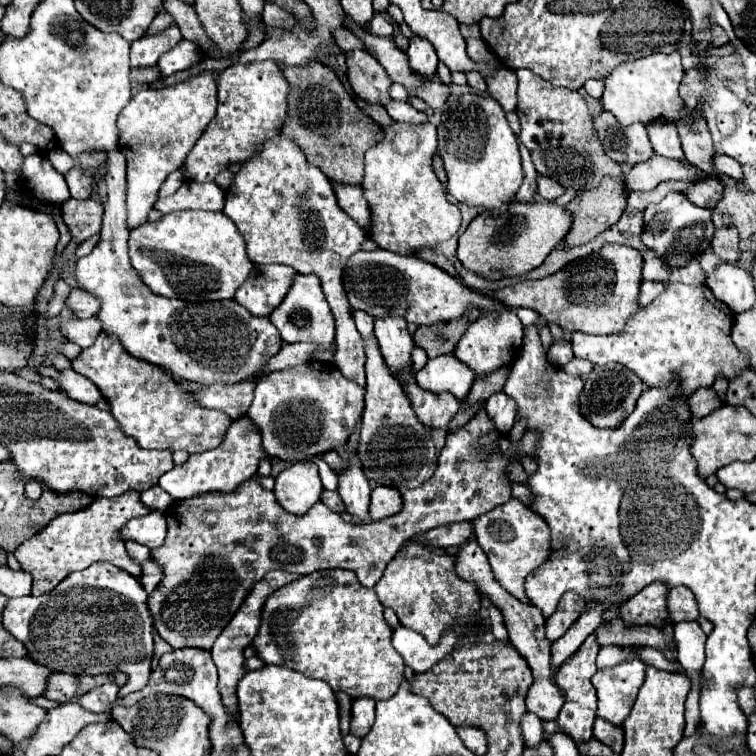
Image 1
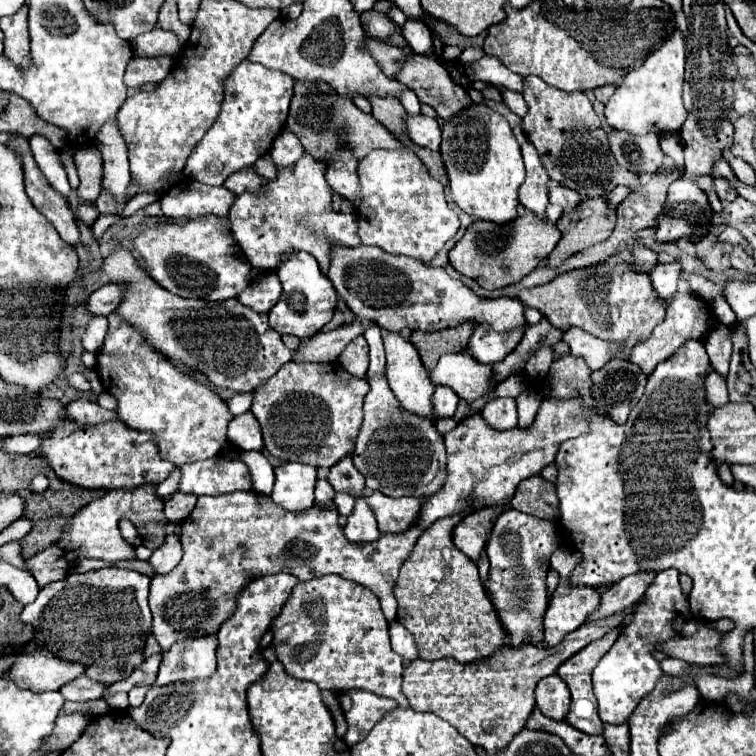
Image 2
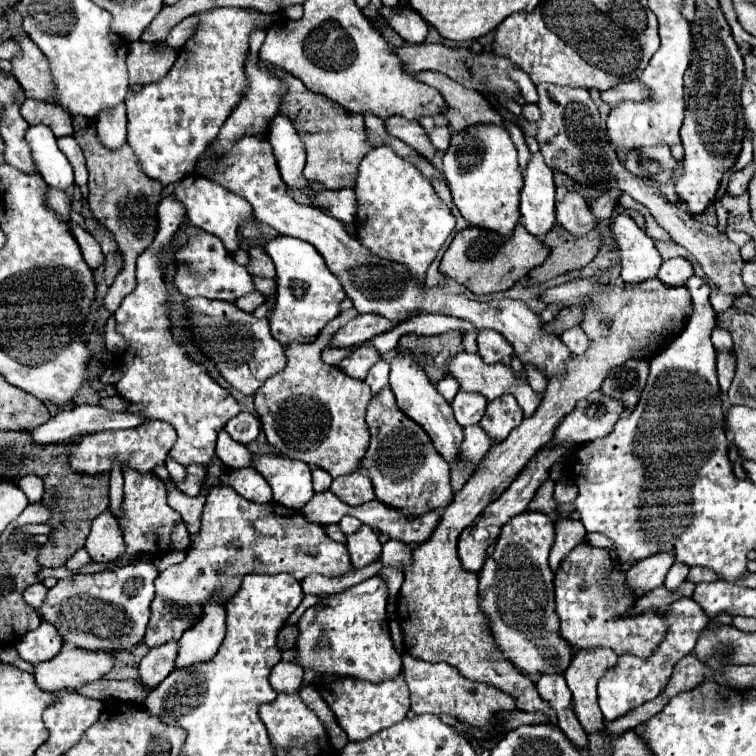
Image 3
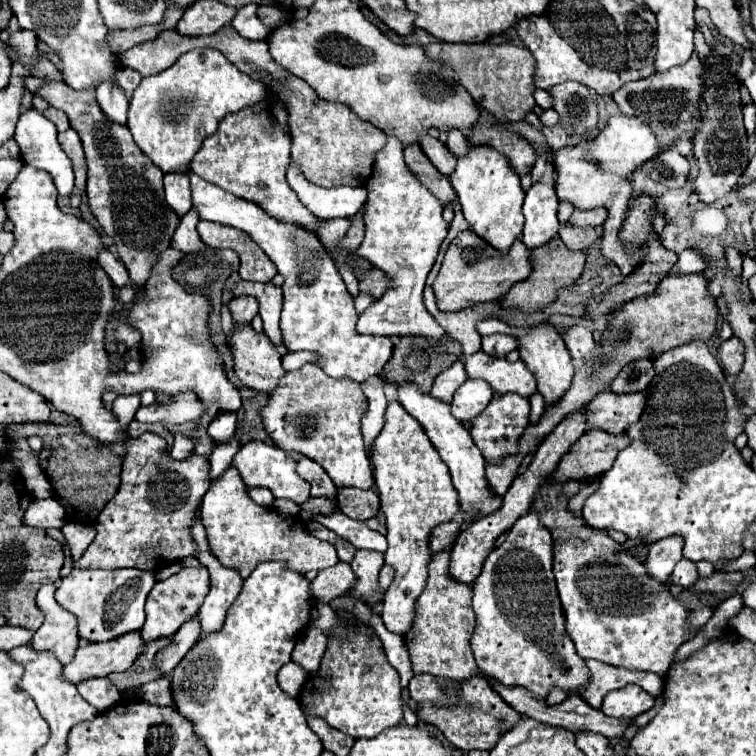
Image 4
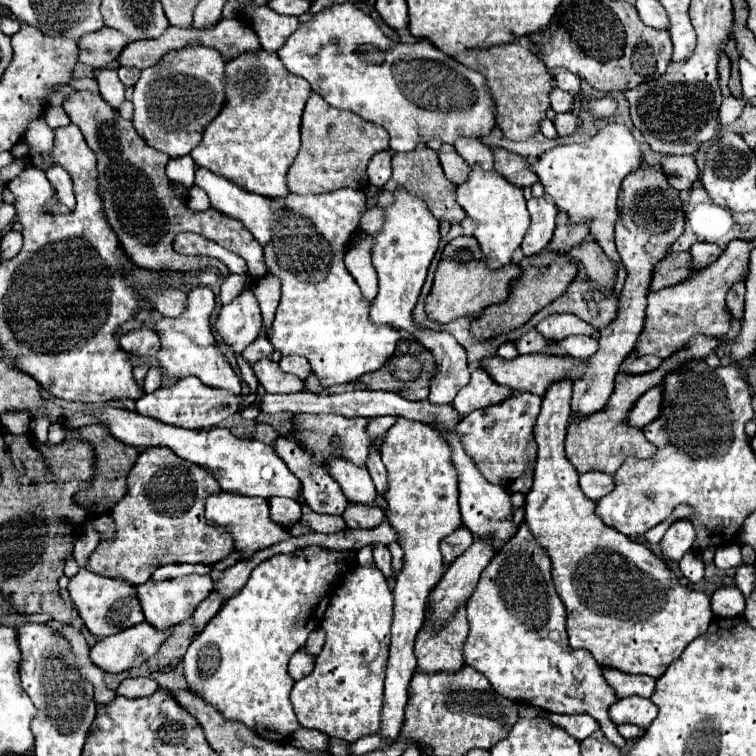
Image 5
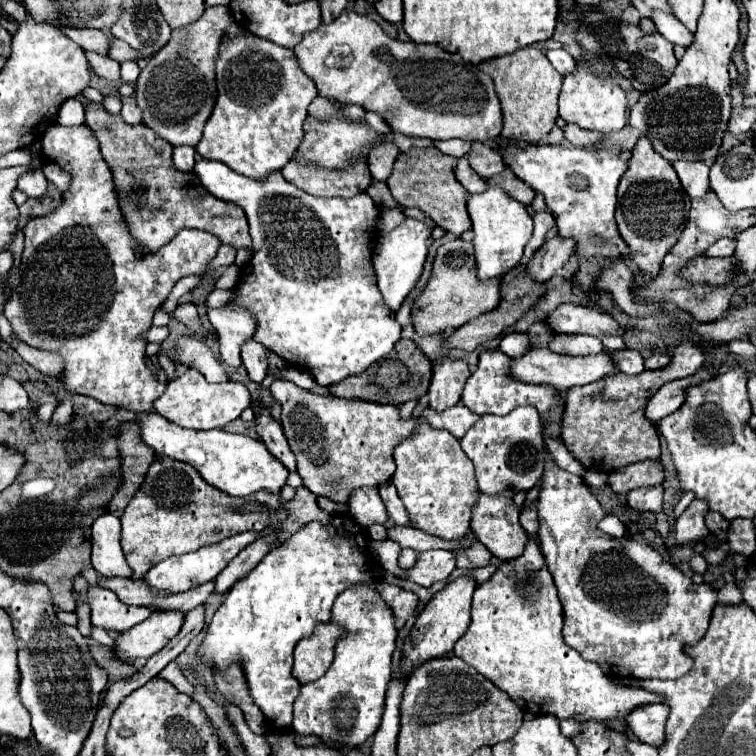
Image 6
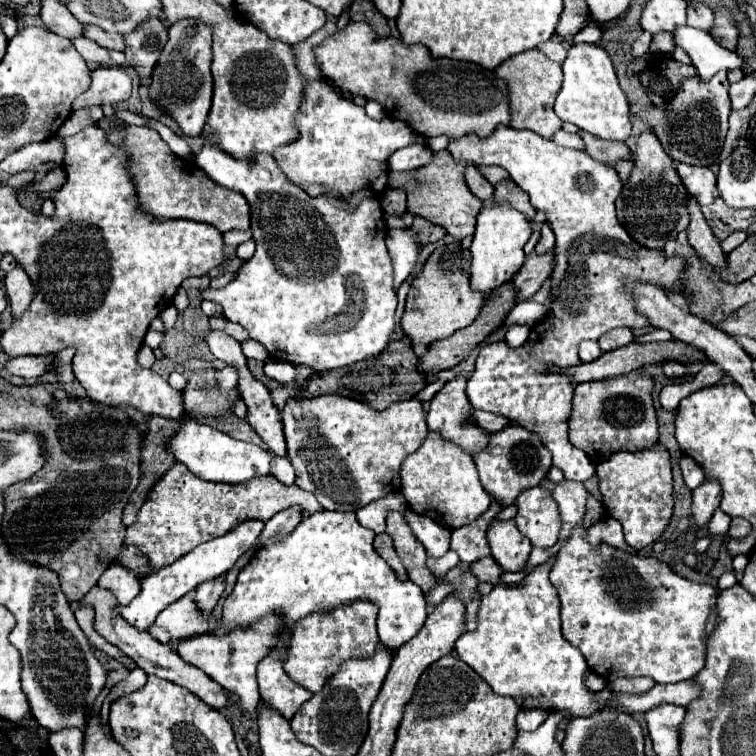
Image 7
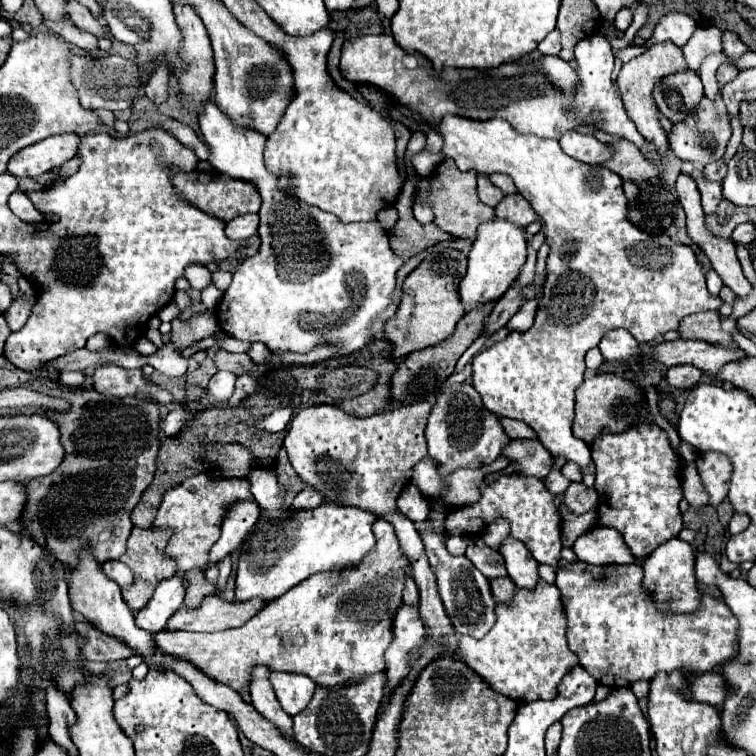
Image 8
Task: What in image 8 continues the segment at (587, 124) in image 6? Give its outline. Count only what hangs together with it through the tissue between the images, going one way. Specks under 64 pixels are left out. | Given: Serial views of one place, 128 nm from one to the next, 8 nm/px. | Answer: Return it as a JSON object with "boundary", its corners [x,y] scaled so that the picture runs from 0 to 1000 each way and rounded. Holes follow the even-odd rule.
{"boundary":[[[786,45],[772,50],[765,61],[762,61],[762,98],[767,103],[767,116],[759,119],[759,153],[780,153],[786,146],[794,148],[796,159],[791,161],[791,167],[804,175],[804,177],[817,177],[825,180],[828,185],[839,188],[844,193],[844,198],[854,198],[854,204],[862,201],[860,190],[852,185],[852,180],[841,172],[839,161],[831,156],[825,140],[823,140],[823,130],[817,127],[817,122],[810,114],[810,90],[812,90],[812,74],[810,74],[810,61],[804,56],[802,48],[796,45]]]}

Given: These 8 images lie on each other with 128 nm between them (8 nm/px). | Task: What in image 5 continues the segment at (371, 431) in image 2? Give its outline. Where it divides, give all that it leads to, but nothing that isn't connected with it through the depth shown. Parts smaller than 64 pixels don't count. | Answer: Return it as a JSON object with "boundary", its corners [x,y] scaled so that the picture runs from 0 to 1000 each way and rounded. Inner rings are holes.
{"boundary":[[[526,553],[526,558],[513,569],[503,601],[513,622],[513,690],[532,709],[529,722],[534,728],[534,751],[521,775],[519,852],[511,884],[505,960],[500,968],[505,976],[521,981],[532,963],[540,905],[545,889],[550,886],[548,844],[561,828],[561,804],[569,780],[590,757],[579,720],[611,696],[611,683],[606,669],[606,624],[598,614],[598,593],[579,569],[558,558]]]}

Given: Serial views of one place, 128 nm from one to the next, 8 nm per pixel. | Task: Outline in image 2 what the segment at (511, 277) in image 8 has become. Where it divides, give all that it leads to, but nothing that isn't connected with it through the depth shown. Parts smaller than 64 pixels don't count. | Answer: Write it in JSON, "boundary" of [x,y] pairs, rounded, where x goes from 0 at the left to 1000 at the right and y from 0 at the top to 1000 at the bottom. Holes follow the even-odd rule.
{"boundary":[[[624,138],[608,153],[585,167],[582,204],[593,230],[593,249],[601,270],[630,291],[656,296],[677,294],[685,286],[685,249],[693,241],[688,193],[675,164],[640,138]]]}

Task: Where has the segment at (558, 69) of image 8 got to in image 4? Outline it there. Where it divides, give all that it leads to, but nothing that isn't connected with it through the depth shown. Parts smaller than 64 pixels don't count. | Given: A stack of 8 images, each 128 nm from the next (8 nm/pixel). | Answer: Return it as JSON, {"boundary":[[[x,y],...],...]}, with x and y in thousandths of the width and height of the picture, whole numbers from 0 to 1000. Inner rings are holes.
{"boundary":[[[571,56],[563,61],[566,77],[603,90],[603,106],[619,116],[622,127],[659,159],[688,161],[706,146],[706,90],[709,79],[698,63],[683,58],[590,58]]]}

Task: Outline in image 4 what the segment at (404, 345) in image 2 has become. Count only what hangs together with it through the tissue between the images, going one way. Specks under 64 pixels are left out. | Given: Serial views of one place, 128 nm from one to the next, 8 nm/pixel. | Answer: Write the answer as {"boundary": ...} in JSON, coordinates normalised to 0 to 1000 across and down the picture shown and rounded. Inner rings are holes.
{"boundary":[[[526,508],[526,521],[529,521],[529,534],[537,540],[537,545],[542,550],[548,550],[558,561],[569,585],[577,590],[585,608],[595,619],[601,646],[606,648],[608,672],[614,677],[619,677],[622,683],[627,683],[624,688],[656,677],[656,672],[664,669],[664,656],[656,656],[653,651],[648,651],[648,643],[646,643],[646,635],[640,627],[643,611],[635,603],[635,595],[630,593],[630,587],[624,585],[622,571],[598,550],[595,534],[582,532],[582,529],[571,526],[569,521],[556,519],[556,513],[550,513],[550,508]]]}

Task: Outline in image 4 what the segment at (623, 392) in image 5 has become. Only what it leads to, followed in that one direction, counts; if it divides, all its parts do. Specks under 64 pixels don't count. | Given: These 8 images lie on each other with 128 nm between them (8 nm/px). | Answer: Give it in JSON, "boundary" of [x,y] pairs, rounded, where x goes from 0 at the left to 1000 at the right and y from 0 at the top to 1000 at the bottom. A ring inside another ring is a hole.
{"boundary":[[[780,566],[762,582],[751,601],[741,608],[733,632],[735,635],[770,635],[775,630],[794,630],[804,624],[817,603],[833,587],[828,574],[804,574],[796,566]]]}

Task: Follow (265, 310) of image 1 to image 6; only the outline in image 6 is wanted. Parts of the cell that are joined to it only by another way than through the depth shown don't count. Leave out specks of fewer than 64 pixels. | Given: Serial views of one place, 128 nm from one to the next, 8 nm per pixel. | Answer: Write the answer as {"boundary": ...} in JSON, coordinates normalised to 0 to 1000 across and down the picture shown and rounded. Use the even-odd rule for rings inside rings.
{"boundary":[[[312,407],[275,410],[275,423],[288,442],[294,479],[304,487],[317,487],[317,458],[333,447],[339,423],[333,423],[331,413],[317,413]]]}

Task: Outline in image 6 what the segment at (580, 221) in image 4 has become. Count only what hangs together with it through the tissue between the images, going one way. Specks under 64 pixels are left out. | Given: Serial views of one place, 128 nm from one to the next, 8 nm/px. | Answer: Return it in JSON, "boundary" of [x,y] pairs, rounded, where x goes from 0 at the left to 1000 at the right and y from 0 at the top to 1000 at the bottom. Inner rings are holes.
{"boundary":[[[735,312],[714,325],[714,331],[696,349],[696,360],[704,370],[725,373],[735,362],[735,357],[746,352],[746,347],[757,339],[757,333],[759,333],[759,317],[754,315],[746,317]]]}

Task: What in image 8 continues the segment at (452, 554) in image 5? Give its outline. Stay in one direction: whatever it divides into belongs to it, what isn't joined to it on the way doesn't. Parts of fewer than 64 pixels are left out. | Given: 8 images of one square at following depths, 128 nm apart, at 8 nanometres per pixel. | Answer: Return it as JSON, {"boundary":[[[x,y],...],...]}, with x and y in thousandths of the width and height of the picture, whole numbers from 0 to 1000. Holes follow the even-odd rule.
{"boundary":[[[672,762],[653,765],[653,767],[648,767],[648,772],[651,772],[651,786],[653,786],[656,796],[675,796],[683,786],[683,775]]]}

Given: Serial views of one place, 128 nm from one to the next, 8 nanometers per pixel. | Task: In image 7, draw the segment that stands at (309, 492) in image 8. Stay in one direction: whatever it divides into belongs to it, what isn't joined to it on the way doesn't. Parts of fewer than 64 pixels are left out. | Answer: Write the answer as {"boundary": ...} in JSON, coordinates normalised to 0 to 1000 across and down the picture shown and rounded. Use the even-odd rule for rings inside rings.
{"boundary":[[[386,669],[386,672],[378,672],[378,675],[373,675],[373,677],[368,677],[362,685],[357,685],[354,690],[352,690],[352,696],[349,696],[349,701],[347,701],[347,706],[344,706],[344,712],[341,712],[341,725],[344,725],[344,720],[349,720],[354,712],[376,712],[378,706],[384,706],[389,698],[392,698],[392,693],[399,688],[399,675],[394,672],[394,669]]]}

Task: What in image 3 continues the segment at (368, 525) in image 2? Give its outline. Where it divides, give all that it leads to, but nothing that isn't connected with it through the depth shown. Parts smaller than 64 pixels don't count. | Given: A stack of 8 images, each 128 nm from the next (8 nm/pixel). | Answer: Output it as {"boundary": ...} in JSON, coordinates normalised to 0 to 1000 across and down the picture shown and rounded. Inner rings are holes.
{"boundary":[[[479,696],[476,704],[460,709],[458,722],[468,751],[481,751],[492,746],[497,738],[503,738],[503,730],[505,730],[505,720],[489,696]]]}

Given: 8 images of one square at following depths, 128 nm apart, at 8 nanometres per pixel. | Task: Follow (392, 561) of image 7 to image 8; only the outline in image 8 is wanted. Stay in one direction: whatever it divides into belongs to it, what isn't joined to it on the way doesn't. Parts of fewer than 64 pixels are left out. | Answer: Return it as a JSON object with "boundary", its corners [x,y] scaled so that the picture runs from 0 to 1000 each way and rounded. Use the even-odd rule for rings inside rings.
{"boundary":[[[540,765],[540,767],[537,767],[534,794],[537,794],[537,799],[542,799],[542,802],[553,802],[556,788],[553,788],[553,778],[550,778],[550,772],[548,772],[548,767],[545,767],[545,765]]]}

